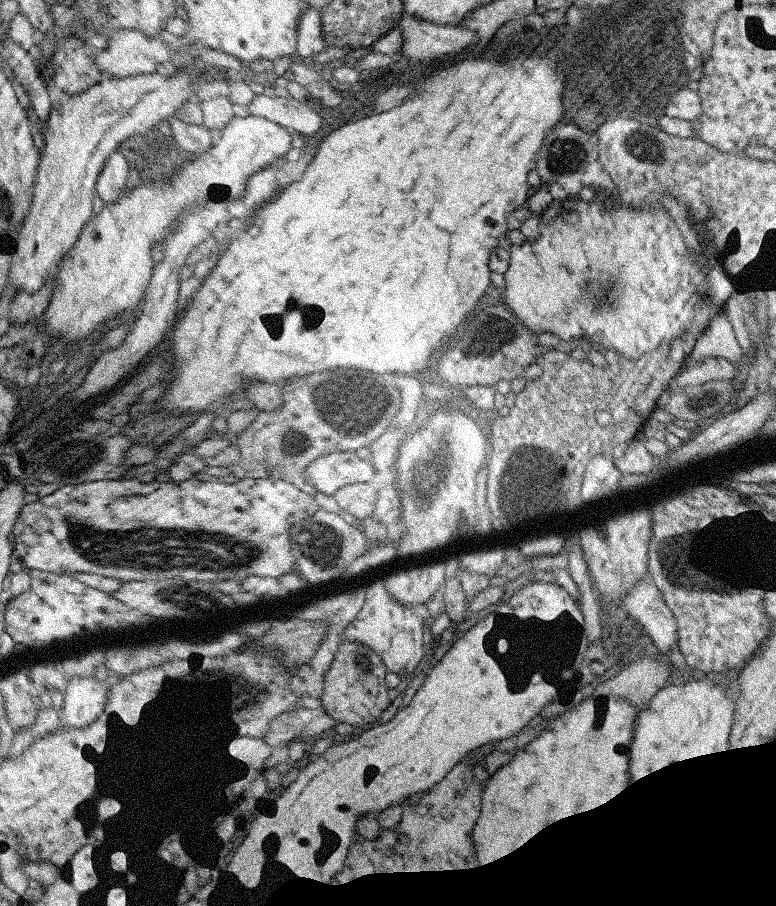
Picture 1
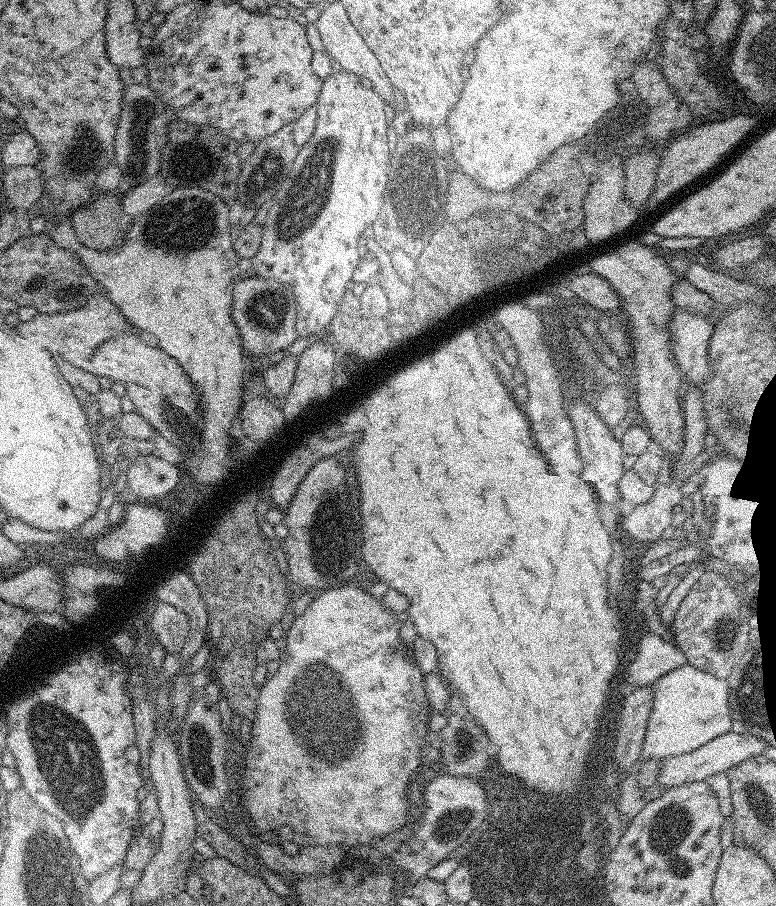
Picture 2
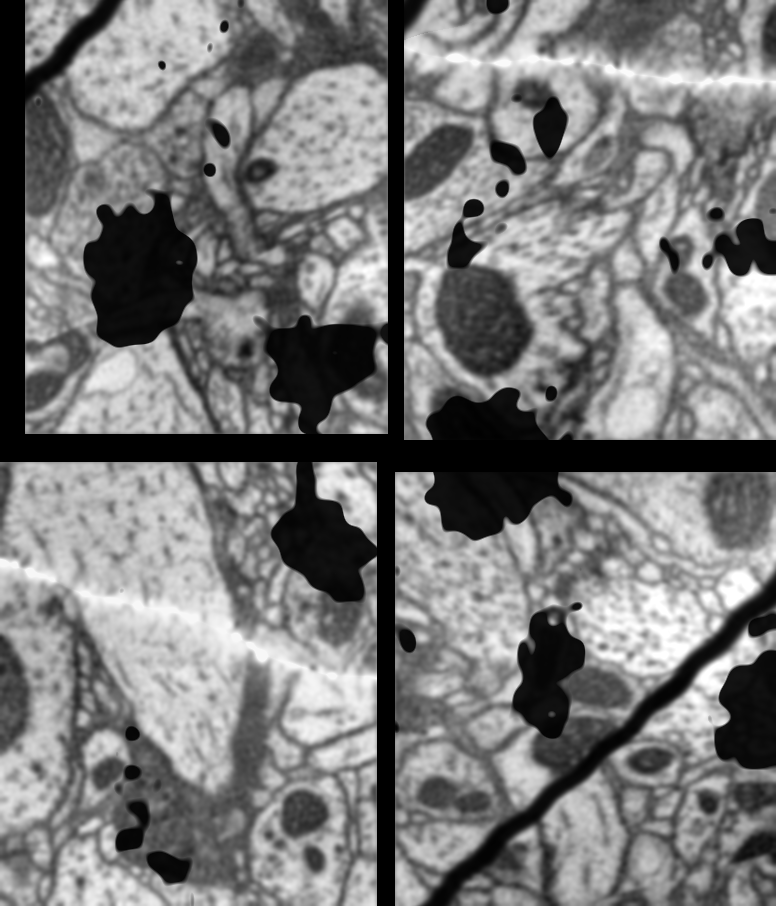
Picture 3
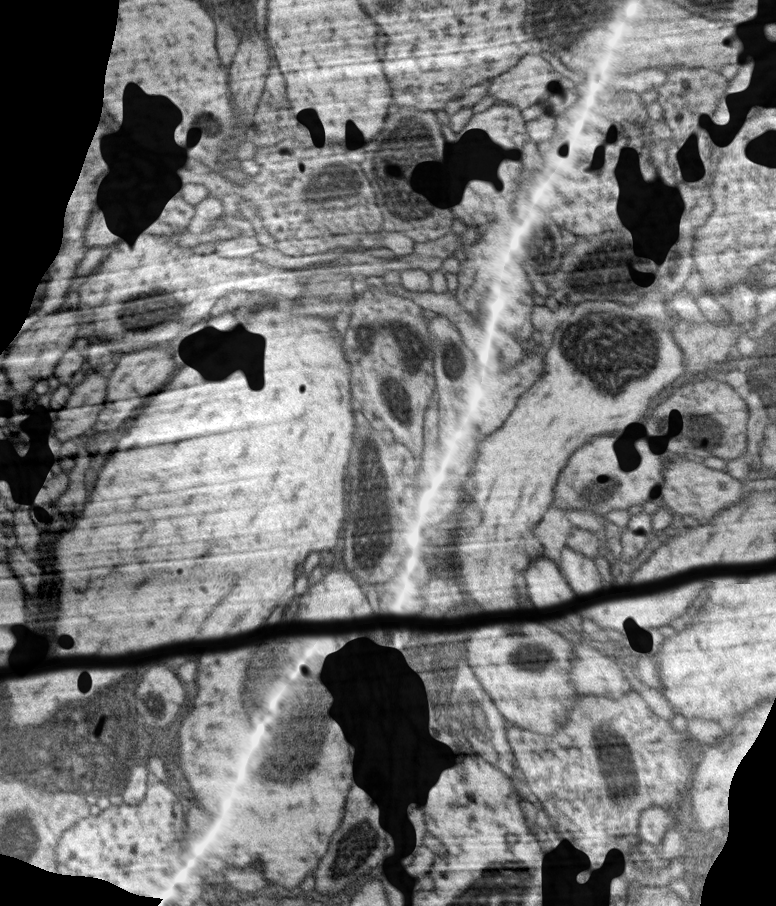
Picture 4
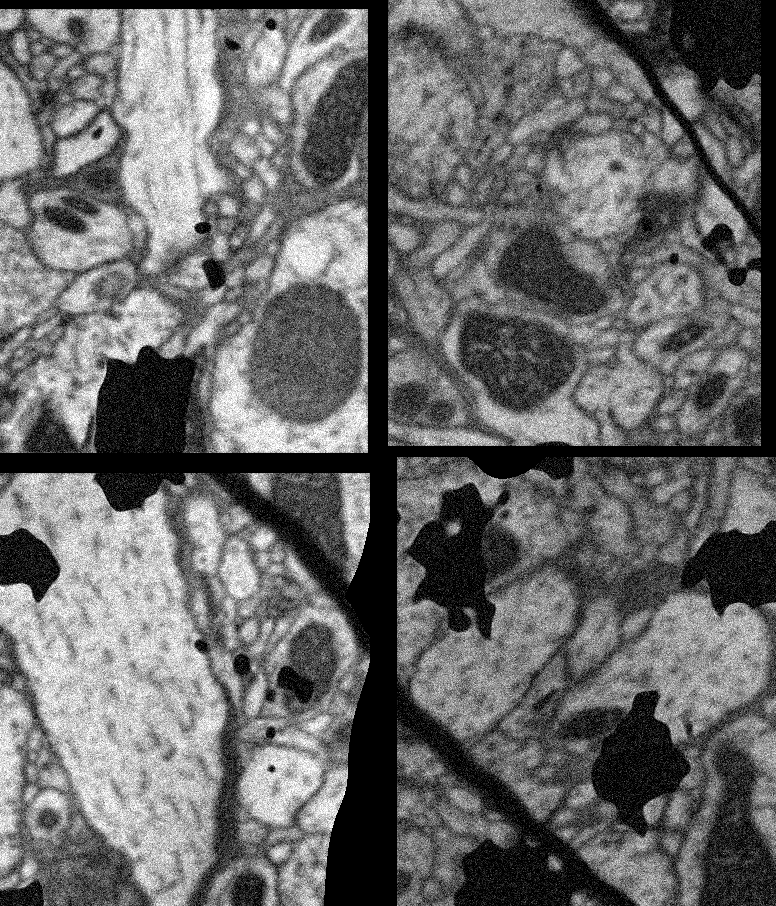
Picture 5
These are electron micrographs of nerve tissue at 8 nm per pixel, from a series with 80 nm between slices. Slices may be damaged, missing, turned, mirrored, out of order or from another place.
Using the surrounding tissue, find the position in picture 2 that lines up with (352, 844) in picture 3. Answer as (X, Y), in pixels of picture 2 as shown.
(723, 850)

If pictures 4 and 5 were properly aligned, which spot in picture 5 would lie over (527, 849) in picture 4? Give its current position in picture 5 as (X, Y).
(35, 366)

